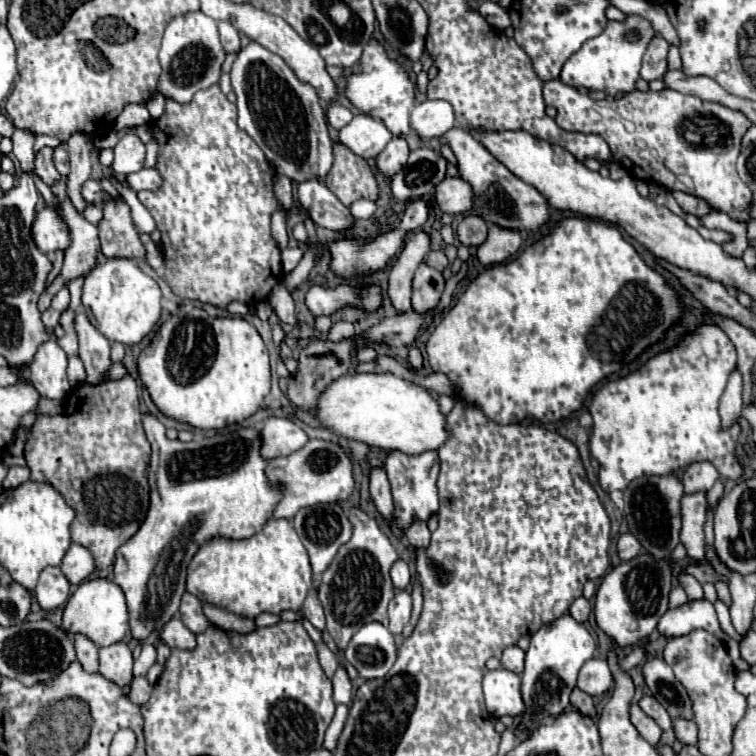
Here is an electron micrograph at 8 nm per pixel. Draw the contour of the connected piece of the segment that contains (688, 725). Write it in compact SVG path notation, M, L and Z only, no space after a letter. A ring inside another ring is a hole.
M678 718L678 722L674 722L674 734L676 734L676 740L680 740L686 746L696 744L696 724L694 722L686 722Z

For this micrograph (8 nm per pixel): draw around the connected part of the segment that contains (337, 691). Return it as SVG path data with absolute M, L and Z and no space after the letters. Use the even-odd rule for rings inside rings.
M342 666L336 670L336 674L332 678L332 686L334 686L334 702L348 704L352 698L352 684L350 684L350 678Z

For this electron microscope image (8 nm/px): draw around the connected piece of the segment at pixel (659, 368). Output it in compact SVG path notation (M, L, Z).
M700 324L696 326L696 330L688 332L676 346L650 358L644 364L644 368L602 384L594 392L594 400L588 406L593 418L589 450L600 464L598 478L602 490L606 492L626 490L628 484L640 476L668 476L676 470L682 470L702 460L712 462L722 478L738 480L744 474L744 466L738 462L736 456L740 426L732 424L730 428L722 428L718 414L720 396L724 394L728 376L734 370L736 370L736 348L732 340L718 326Z

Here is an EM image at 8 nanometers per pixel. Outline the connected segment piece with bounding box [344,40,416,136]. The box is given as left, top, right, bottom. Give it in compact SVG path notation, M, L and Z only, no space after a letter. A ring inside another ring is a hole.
M372 40L366 46L362 60L360 60L360 68L362 70L358 74L348 76L348 80L346 80L348 84L346 84L344 94L350 98L350 102L358 110L362 110L374 118L380 118L394 136L408 134L410 132L408 116L410 116L410 108L414 106L414 94L416 94L414 88L416 86L414 86L414 82L410 82L404 68L396 60L392 60L386 54L384 46L380 46L376 40Z

